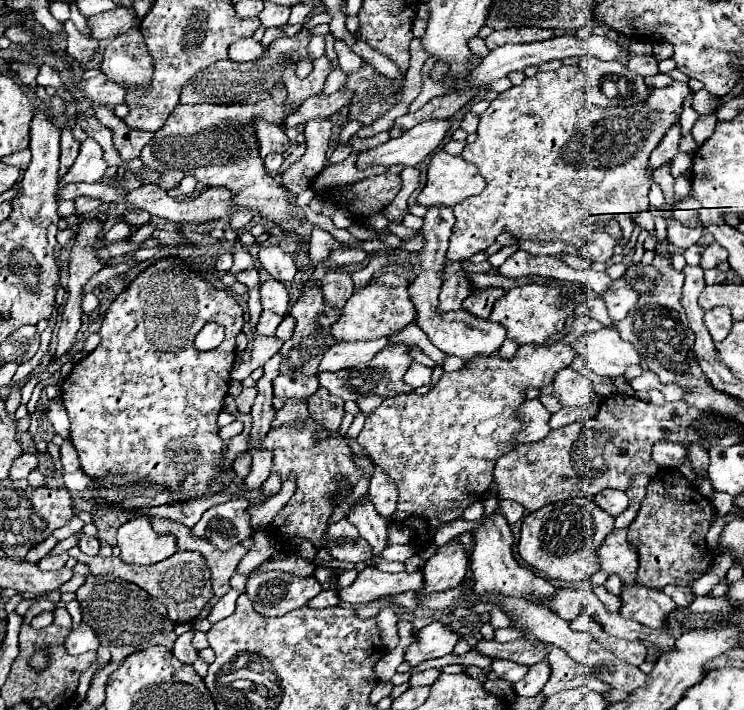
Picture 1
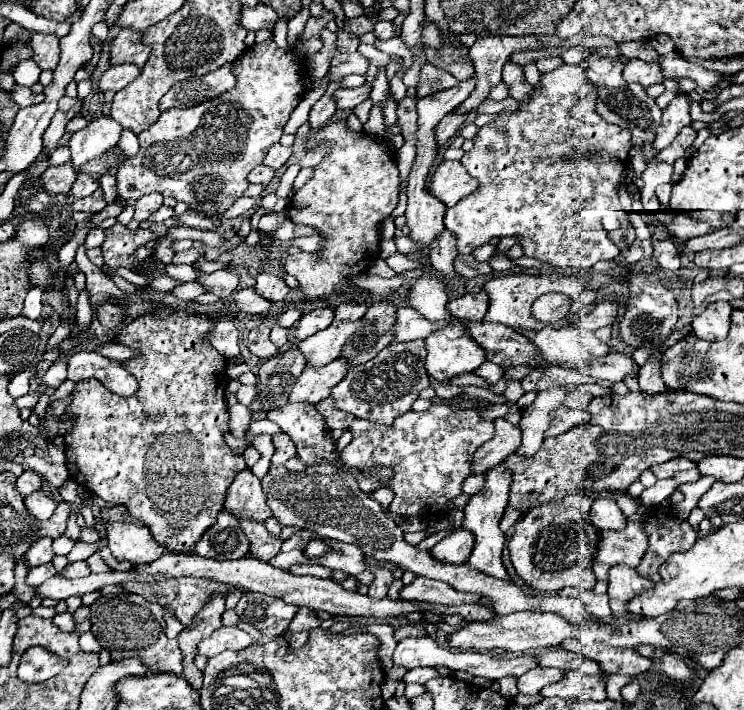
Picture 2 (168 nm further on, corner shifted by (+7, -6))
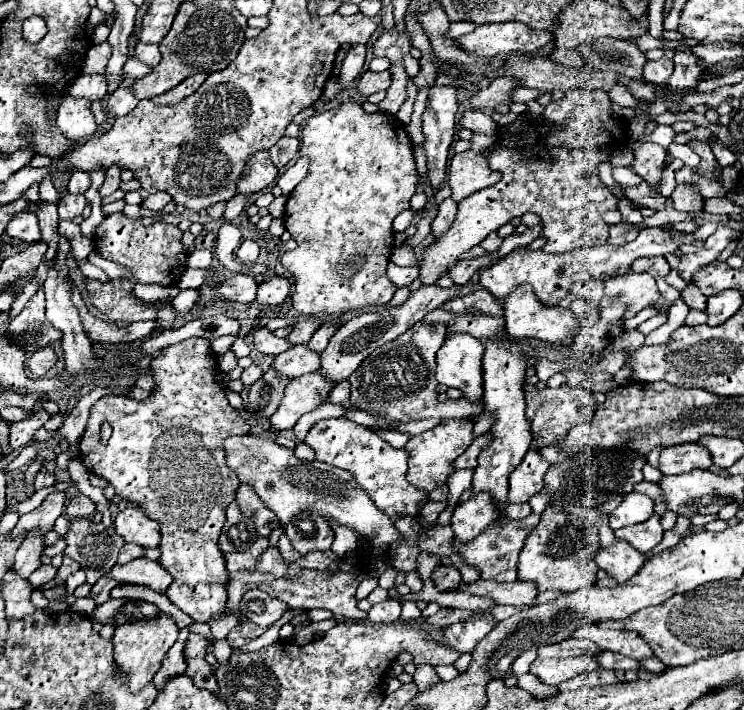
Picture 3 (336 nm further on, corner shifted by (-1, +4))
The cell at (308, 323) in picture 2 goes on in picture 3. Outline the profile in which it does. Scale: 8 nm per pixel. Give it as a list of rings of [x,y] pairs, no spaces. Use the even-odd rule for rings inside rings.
[[[314,318],[300,320],[298,324],[294,324],[294,330],[288,334],[290,344],[306,344],[312,338],[312,334],[318,330],[318,326],[320,326],[320,320],[314,320]]]

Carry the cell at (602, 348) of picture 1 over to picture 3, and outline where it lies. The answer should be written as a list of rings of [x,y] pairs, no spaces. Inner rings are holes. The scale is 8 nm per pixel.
[[[524,284],[520,288],[514,288],[512,296],[508,296],[508,300],[502,300],[500,304],[504,308],[506,332],[512,338],[538,338],[538,340],[558,344],[566,336],[578,334],[580,328],[582,328],[582,322],[570,310],[564,310],[560,306],[548,308],[546,304],[540,304],[540,300],[536,300],[536,296],[532,296],[532,288],[528,288],[528,284]]]

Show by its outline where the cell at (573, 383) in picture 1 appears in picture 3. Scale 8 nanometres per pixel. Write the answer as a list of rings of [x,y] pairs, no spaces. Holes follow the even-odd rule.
[[[530,448],[522,464],[510,474],[508,504],[524,504],[538,494],[544,486],[544,474],[548,468],[550,464],[534,448]]]

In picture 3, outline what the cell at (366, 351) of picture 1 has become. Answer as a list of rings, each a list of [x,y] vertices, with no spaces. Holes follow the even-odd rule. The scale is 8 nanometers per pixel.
[[[312,372],[308,376],[298,376],[288,382],[284,398],[280,400],[278,410],[270,416],[270,424],[274,430],[292,430],[298,418],[320,404],[326,402],[330,390],[334,384],[330,384],[326,378],[322,378],[320,372]]]

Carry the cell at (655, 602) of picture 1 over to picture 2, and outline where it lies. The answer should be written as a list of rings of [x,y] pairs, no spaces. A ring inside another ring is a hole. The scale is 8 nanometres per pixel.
[[[612,566],[610,576],[608,576],[608,596],[610,596],[612,616],[616,618],[630,616],[628,602],[650,588],[652,584],[646,578],[640,578],[634,568]]]

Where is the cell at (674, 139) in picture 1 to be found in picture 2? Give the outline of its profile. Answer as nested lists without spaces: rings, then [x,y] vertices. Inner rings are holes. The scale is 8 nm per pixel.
[[[676,96],[670,106],[664,110],[662,114],[662,126],[656,130],[656,138],[654,138],[654,146],[656,150],[664,150],[672,144],[672,140],[678,136],[678,132],[688,126],[690,120],[690,112],[688,112],[688,102],[684,96]]]

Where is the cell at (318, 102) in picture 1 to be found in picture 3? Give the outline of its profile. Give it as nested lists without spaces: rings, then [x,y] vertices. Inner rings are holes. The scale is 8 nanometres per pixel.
[[[368,70],[368,72],[360,78],[360,82],[358,82],[358,90],[360,90],[362,96],[370,96],[370,94],[374,94],[374,92],[388,90],[390,80],[392,80],[392,76],[390,76],[388,70],[386,70],[386,72],[370,72],[370,70]]]

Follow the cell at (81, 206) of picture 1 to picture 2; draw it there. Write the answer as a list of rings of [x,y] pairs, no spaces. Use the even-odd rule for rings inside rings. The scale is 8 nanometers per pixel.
[[[98,188],[92,196],[82,198],[82,200],[76,200],[76,202],[72,204],[72,210],[76,210],[76,212],[96,214],[96,212],[104,210],[104,206],[106,206],[106,202],[104,202],[104,198],[102,198],[102,188]]]

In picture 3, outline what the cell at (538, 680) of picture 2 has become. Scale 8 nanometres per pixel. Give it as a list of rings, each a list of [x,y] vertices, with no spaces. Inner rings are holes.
[[[580,656],[580,658],[552,658],[552,660],[542,660],[536,658],[530,666],[530,672],[538,676],[544,684],[554,684],[558,686],[564,680],[570,680],[578,674],[592,672],[600,668],[600,664],[590,658],[590,656]]]

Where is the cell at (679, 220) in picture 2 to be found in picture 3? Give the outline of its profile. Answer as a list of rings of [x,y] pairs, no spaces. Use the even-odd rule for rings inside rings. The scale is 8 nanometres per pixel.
[[[678,184],[672,192],[672,200],[674,200],[676,210],[702,216],[704,198],[700,196],[700,192],[692,192],[692,184]]]

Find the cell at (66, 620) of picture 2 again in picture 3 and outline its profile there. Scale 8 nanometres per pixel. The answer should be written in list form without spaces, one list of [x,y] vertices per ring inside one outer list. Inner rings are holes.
[[[108,600],[106,604],[100,604],[100,606],[96,606],[94,608],[94,612],[92,612],[92,616],[98,620],[98,622],[102,622],[102,624],[112,624],[114,626],[114,620],[116,620],[116,614],[118,614],[118,610],[124,606],[124,600]]]

